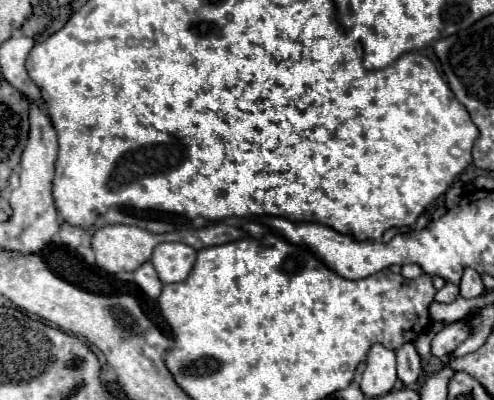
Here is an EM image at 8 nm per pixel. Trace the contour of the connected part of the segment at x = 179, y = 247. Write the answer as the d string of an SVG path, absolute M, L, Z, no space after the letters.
M160 243L150 261L160 275L160 281L178 283L192 271L192 265L196 263L196 249L184 243Z

